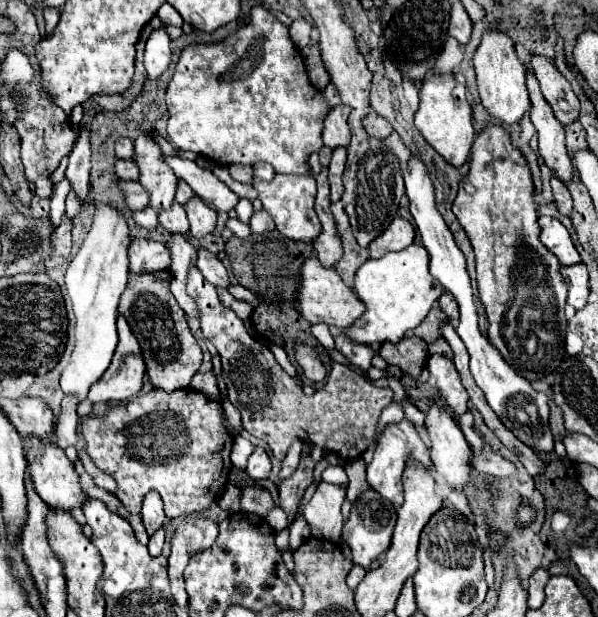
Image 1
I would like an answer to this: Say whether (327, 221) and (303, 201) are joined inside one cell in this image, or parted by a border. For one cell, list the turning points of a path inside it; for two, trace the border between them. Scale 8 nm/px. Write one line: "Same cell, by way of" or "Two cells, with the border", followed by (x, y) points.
Two cells, with the border (312, 244), (321, 234), (322, 229), (321, 222), (314, 208), (316, 201), (316, 181), (314, 176)

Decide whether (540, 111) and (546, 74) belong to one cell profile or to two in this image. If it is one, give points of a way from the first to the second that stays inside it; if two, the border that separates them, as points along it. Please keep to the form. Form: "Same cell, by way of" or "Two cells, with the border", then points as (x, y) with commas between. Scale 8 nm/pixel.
Two cells, with the border (529, 69), (535, 74), (543, 97), (551, 106), (557, 121), (564, 126)

